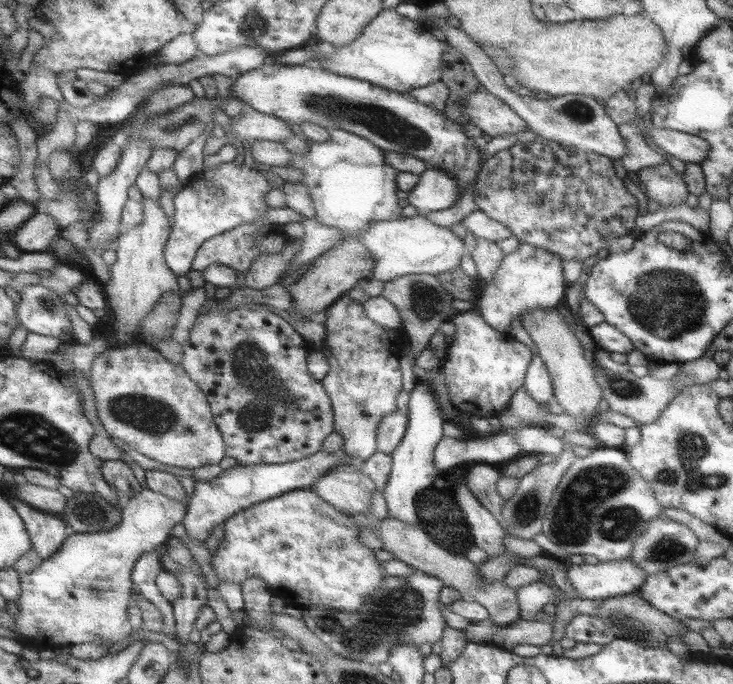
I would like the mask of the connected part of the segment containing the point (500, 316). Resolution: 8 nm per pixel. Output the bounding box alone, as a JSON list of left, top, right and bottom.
[478,243,570,332]

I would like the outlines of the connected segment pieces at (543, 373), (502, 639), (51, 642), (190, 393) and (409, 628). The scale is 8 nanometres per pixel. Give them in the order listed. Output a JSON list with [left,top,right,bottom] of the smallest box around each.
[[526,354,555,403],[494,620,555,650],[11,487,188,649],[91,341,228,469],[302,570,447,664]]

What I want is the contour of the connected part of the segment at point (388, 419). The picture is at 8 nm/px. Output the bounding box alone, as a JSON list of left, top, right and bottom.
[378,410,410,454]

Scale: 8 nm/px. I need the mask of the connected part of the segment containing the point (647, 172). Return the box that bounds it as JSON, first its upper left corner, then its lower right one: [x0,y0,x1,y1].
[635,161,690,206]

